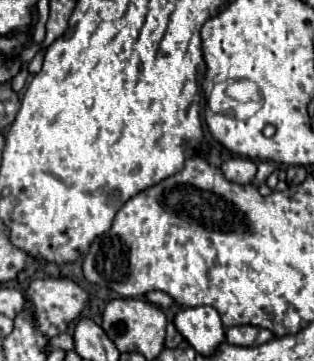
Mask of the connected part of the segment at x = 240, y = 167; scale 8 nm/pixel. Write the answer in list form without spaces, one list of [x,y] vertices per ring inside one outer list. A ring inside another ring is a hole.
[[[234,157],[228,159],[226,163],[222,163],[222,171],[226,175],[226,179],[234,181],[234,183],[250,183],[256,177],[256,163],[250,159],[242,159],[242,157]]]

